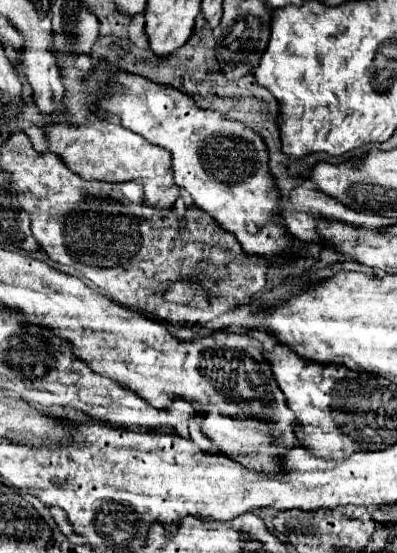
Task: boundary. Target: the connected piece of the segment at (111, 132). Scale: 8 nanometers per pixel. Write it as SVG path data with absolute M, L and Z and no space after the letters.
M94 118L84 126L50 126L48 132L50 152L58 154L62 162L78 176L86 180L102 182L132 182L140 180L144 184L144 204L152 208L174 208L180 192L174 184L172 158L168 150L148 144L142 136L126 130L124 126L110 124L108 120Z

